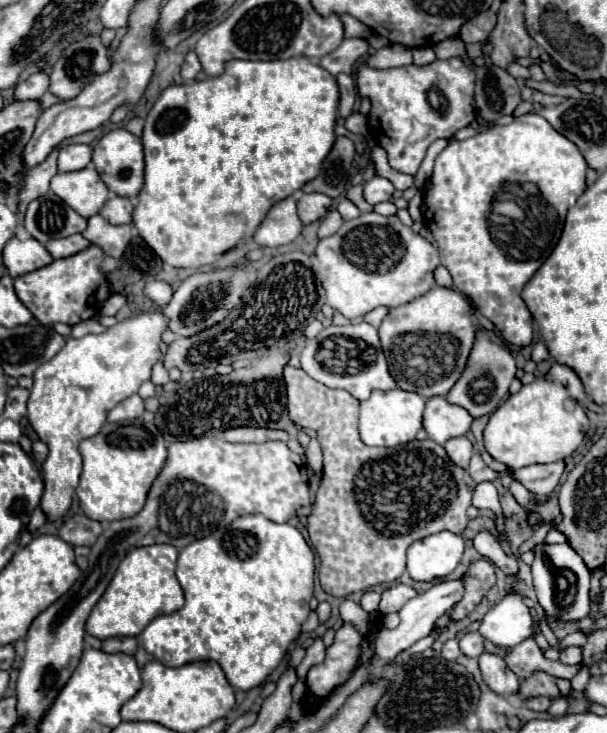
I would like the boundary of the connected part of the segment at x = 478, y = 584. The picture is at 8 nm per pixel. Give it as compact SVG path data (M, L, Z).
M476 561L470 565L468 573L464 575L464 589L466 595L460 603L454 605L450 613L450 621L462 621L466 619L480 603L482 597L488 595L490 587L496 583L496 573L494 565L488 561Z

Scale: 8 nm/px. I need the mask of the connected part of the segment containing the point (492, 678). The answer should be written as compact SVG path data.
M482 653L478 657L480 663L480 671L482 671L482 679L486 681L486 685L500 693L500 695L514 695L520 687L516 675L508 669L504 657L494 655L494 653Z

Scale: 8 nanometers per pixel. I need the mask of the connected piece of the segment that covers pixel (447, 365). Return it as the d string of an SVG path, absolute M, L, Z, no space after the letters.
M434 287L426 295L414 299L406 305L390 309L388 315L384 317L378 333L380 333L382 349L388 359L390 373L396 379L400 389L414 391L414 393L422 395L424 399L430 399L434 395L446 395L452 389L452 385L458 381L458 377L466 365L468 353L472 349L472 343L474 343L472 309L460 291L446 289L446 287Z

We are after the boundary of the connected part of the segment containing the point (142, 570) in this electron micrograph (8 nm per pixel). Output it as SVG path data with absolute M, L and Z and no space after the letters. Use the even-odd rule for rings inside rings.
M150 545L132 549L120 563L106 593L92 609L86 621L86 633L98 639L122 635L136 637L152 619L178 611L184 605L184 593L174 575L176 559L178 549L174 545Z

